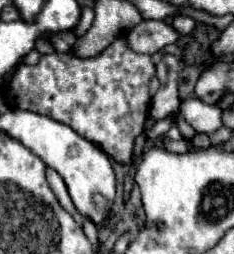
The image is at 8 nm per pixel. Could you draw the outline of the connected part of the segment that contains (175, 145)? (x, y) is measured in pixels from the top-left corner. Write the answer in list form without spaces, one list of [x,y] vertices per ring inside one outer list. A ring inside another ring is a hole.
[[[162,137],[162,141],[166,150],[173,153],[185,153],[188,152],[192,143],[189,140],[181,139],[179,141],[173,141],[167,137]]]

